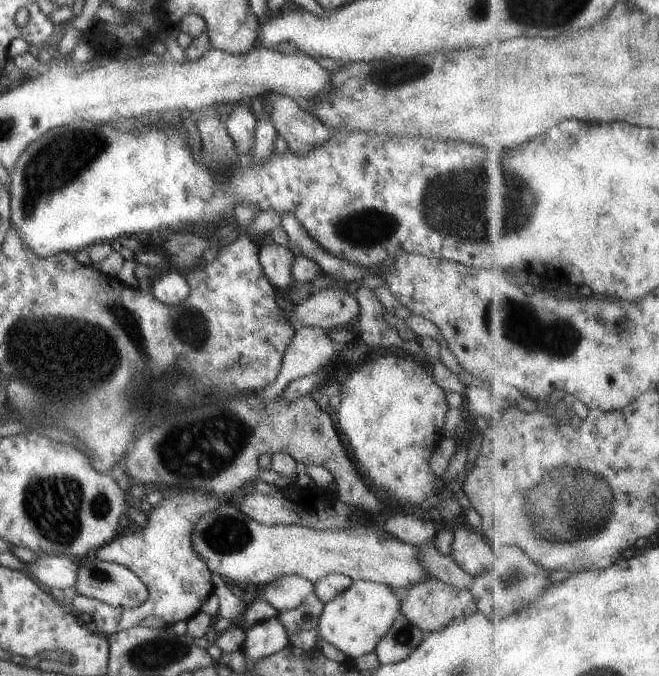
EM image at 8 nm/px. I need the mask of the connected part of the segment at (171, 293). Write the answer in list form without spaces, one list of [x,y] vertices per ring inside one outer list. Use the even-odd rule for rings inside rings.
[[[167,269],[151,283],[150,293],[166,306],[178,306],[190,296],[190,288],[184,274]]]

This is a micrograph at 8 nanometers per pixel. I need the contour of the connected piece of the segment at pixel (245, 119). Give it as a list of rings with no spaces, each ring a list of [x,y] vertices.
[[[242,104],[227,107],[224,123],[233,143],[236,144],[237,155],[239,157],[250,157],[257,125],[257,120],[250,112],[250,108],[242,106]]]

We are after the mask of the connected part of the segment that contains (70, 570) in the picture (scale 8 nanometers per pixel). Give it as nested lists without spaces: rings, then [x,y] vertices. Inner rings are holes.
[[[37,555],[34,562],[29,562],[29,572],[46,584],[50,590],[74,588],[78,576],[79,562],[67,555]]]

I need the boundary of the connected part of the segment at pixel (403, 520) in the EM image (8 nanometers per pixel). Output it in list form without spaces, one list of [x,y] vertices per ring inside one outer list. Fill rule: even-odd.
[[[400,511],[384,520],[384,530],[396,537],[396,540],[418,548],[424,544],[434,544],[438,534],[432,521]]]

